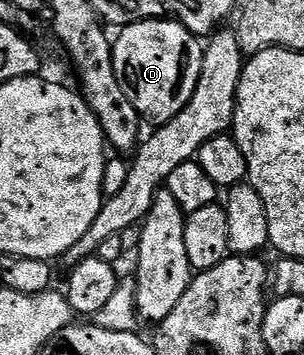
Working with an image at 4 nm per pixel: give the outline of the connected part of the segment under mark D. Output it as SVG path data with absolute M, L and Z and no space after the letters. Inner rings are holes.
M172 18L159 20L143 20L131 24L129 28L119 29L112 46L114 58L114 74L118 74L118 86L122 86L126 98L138 110L138 114L145 121L156 120L157 125L167 124L190 102L194 94L194 86L198 86L198 74L202 74L202 58L204 44L192 33L187 32L182 25Z

